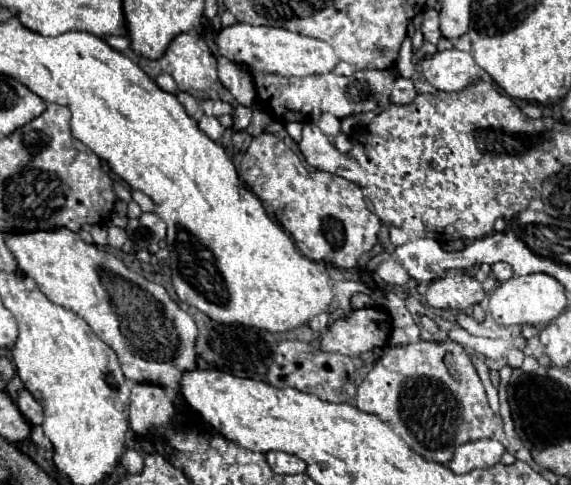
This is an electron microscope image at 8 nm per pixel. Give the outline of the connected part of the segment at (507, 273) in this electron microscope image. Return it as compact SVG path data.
M496 262L496 264L492 264L492 276L496 280L506 280L506 278L512 278L512 270L506 262Z

